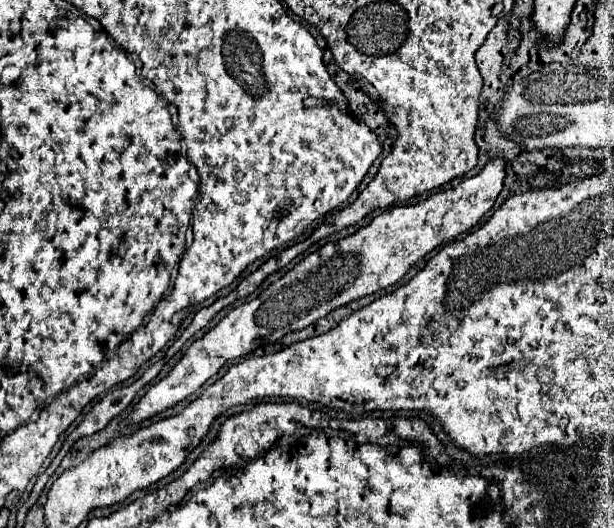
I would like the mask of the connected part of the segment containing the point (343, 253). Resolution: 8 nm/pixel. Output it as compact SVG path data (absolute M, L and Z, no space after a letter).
M491 159L479 171L479 175L463 179L457 187L433 193L427 199L415 201L413 205L397 205L387 209L367 227L357 229L351 237L343 237L337 243L327 243L315 253L307 255L281 279L259 293L259 297L235 307L221 319L221 323L197 339L187 349L183 359L173 367L173 371L141 397L129 417L129 423L141 423L161 411L175 407L179 401L195 393L225 363L251 353L263 343L275 343L289 331L299 331L313 325L337 307L395 285L419 259L423 259L435 247L451 243L455 237L477 225L495 205L495 199L503 187L503 179L503 159Z

